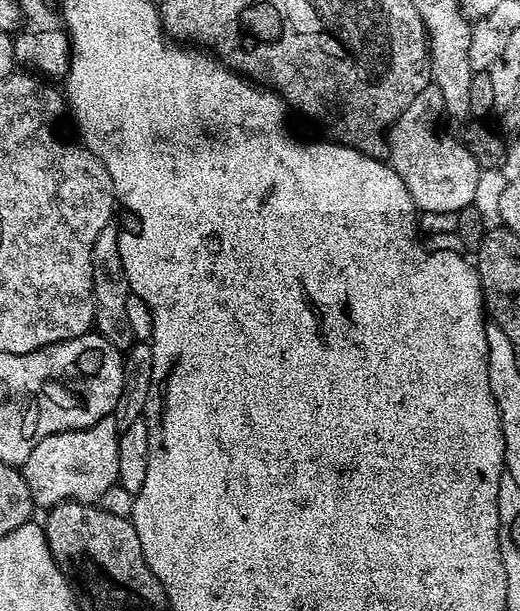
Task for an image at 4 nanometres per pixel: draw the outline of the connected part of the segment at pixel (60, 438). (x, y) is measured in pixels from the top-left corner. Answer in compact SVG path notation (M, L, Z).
M109 415L85 429L67 429L54 435L46 435L30 451L24 460L22 472L26 479L26 487L30 487L33 506L51 507L61 505L64 501L81 501L83 505L103 502L103 497L119 482L118 475L118 443L120 434L116 428L115 416Z

